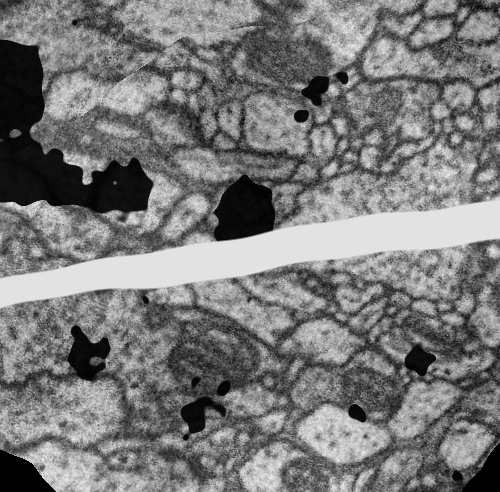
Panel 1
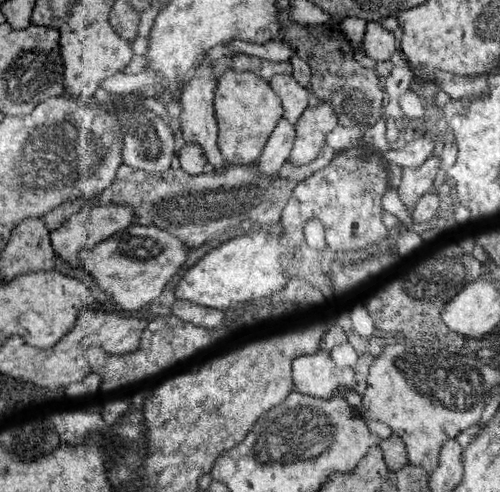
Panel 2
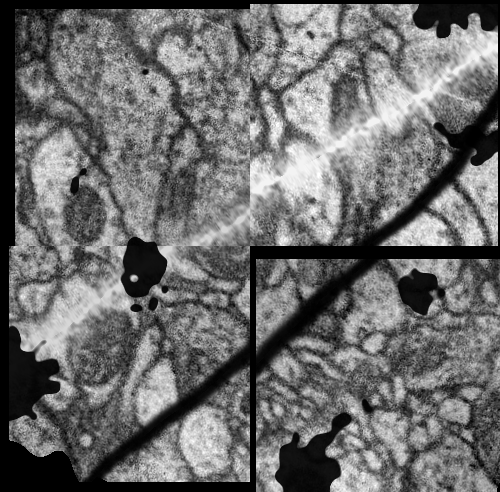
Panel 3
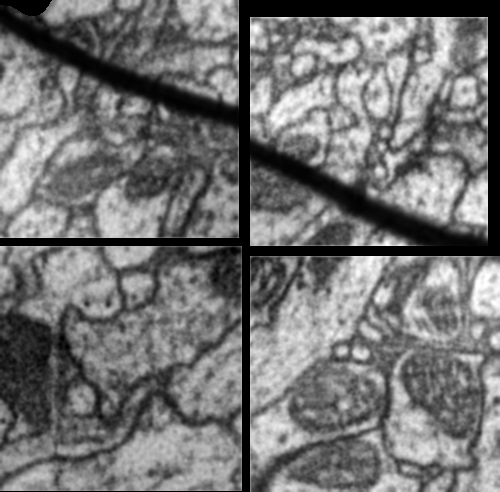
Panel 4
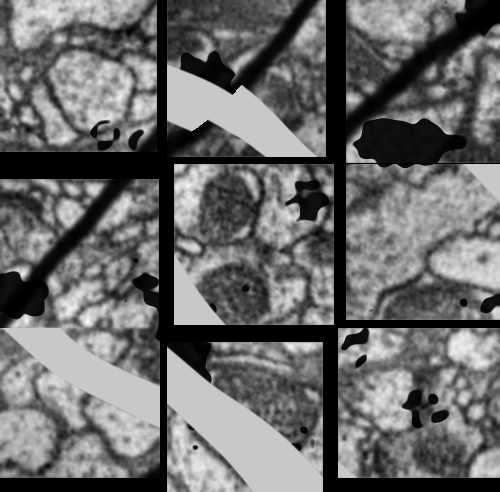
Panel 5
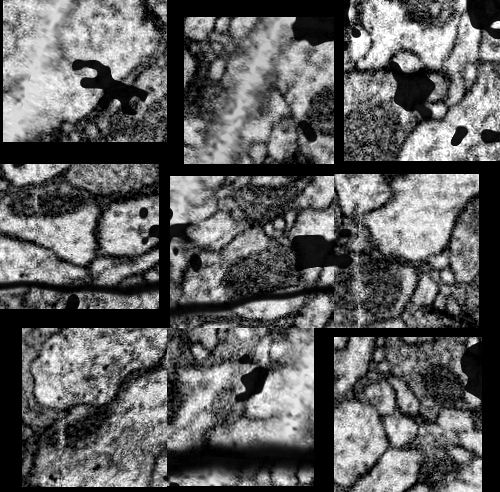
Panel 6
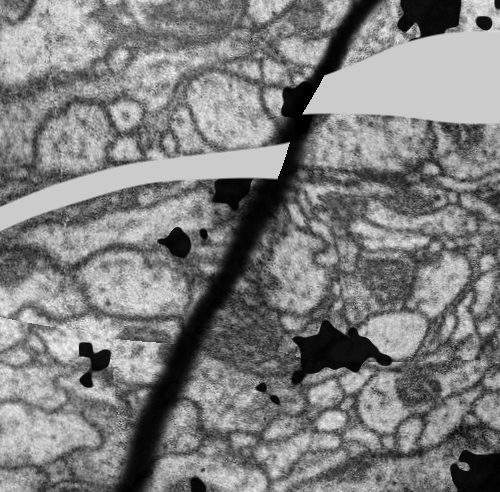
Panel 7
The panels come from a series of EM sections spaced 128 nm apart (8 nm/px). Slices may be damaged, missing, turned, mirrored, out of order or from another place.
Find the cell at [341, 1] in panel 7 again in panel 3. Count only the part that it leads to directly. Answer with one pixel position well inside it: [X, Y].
[432, 360]

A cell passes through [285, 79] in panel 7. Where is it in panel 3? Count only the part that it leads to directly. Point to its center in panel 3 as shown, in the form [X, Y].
[445, 319]

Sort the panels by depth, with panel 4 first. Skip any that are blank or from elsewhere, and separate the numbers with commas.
4, 5, 2, 3, 6, 1, 7

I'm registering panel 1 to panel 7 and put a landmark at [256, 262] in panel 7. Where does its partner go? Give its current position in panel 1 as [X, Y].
[268, 318]

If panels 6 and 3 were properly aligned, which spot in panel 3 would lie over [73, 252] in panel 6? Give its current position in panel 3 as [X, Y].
[293, 92]

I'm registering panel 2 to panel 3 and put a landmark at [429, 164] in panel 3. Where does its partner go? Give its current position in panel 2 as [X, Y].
[154, 170]

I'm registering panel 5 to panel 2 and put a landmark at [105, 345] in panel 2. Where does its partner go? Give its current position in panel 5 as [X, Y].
[447, 16]

